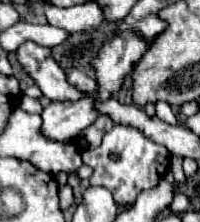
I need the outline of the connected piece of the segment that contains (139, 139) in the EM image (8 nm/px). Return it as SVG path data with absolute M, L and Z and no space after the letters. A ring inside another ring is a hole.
M114 125L102 139L102 145L98 149L92 149L92 151L84 151L84 163L90 165L94 171L98 169L104 169L106 171L106 177L92 177L90 183L92 185L104 185L112 191L114 195L114 201L120 203L120 205L132 205L138 197L140 191L144 189L150 189L154 187L162 177L164 173L168 171L170 167L170 151L160 145L160 143L154 143L152 139L144 137L144 133L132 125ZM110 153L118 153L120 159L118 161L112 161L108 155Z

